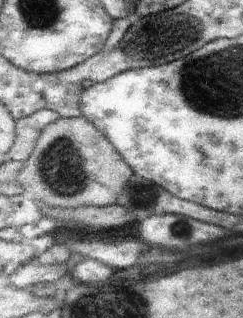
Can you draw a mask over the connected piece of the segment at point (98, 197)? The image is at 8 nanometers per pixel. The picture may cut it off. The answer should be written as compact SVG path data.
M72 117L72 119L58 119L42 131L42 135L38 137L38 143L18 179L24 186L25 195L28 195L28 191L30 191L30 193L34 193L34 195L30 195L31 197L38 197L52 207L74 209L80 205L100 207L100 205L114 203L118 193L122 191L122 187L126 185L126 181L130 177L132 177L132 169L122 161L122 157L112 147L112 143L84 117Z

